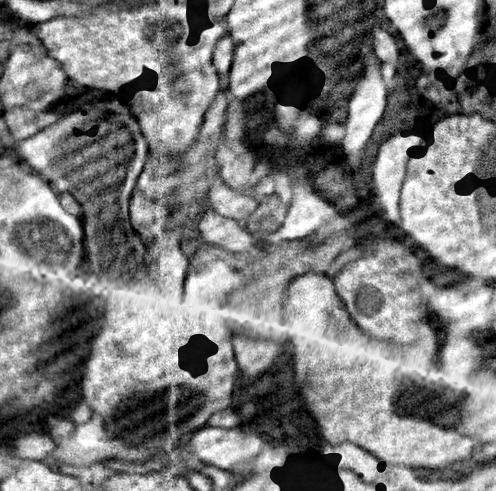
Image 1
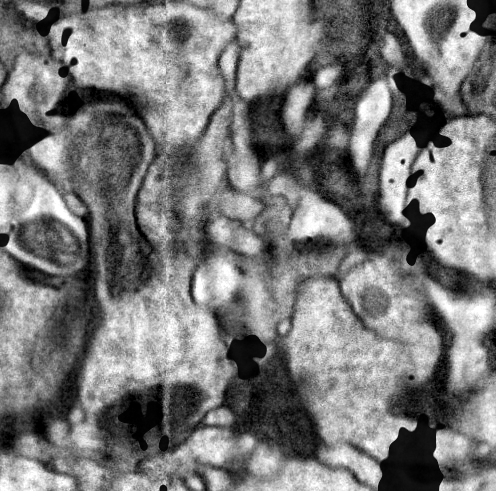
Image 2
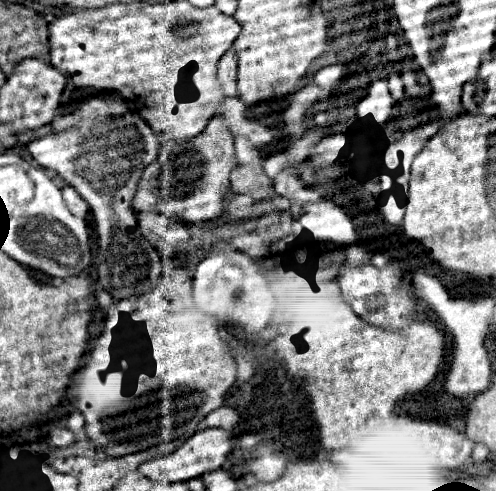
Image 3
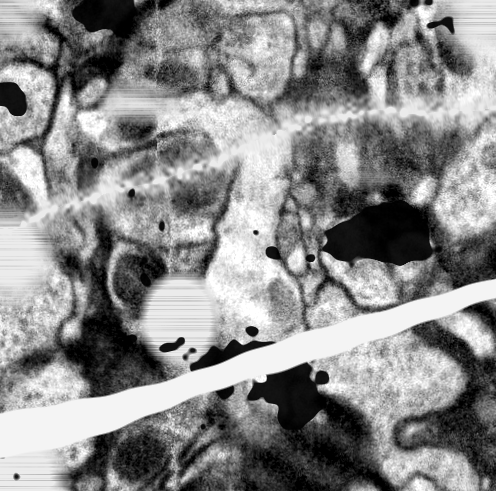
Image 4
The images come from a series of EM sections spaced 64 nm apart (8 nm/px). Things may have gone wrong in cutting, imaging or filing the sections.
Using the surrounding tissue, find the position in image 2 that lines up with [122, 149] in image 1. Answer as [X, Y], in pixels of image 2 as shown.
[128, 151]

